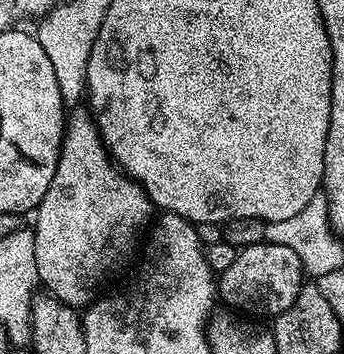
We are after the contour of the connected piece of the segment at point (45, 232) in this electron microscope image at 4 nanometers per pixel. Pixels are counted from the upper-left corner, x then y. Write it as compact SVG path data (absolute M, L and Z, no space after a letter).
M85 108L76 110L71 117L69 114L64 121L62 150L56 163L56 175L52 175L52 183L48 191L44 191L44 199L33 214L36 271L41 288L57 301L63 301L65 305L71 307L89 305L96 297L94 284L104 280L106 272L113 265L120 264L133 251L138 236L140 241L144 230L151 224L150 212L152 206L149 195L143 191L138 182L126 176L110 156L102 136L98 134L94 118Z

